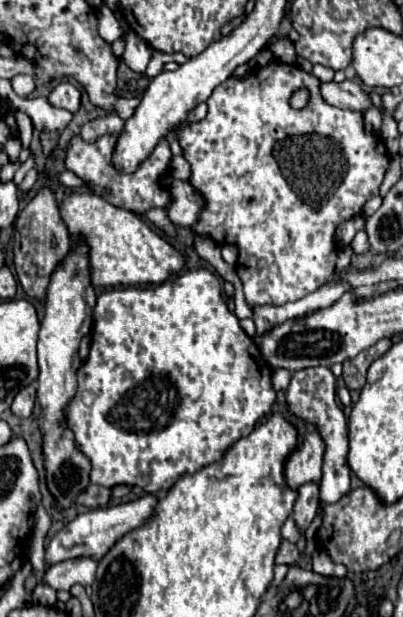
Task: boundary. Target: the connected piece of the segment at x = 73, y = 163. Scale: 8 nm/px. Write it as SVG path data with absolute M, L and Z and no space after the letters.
M104 134L94 142L84 142L82 136L74 136L70 140L68 152L66 152L66 168L72 170L78 178L82 178L94 194L102 196L106 202L110 202L118 208L130 210L138 216L144 216L152 208L164 208L166 210L172 202L172 196L170 196L170 190L166 186L162 186L160 182L172 170L172 152L170 152L168 140L162 138L158 142L158 146L152 150L152 154L132 174L120 172L114 168L112 154L114 154L116 142L118 142L118 134Z

